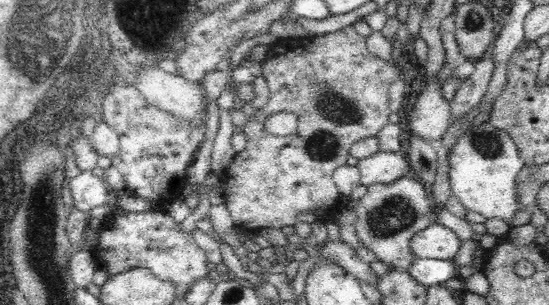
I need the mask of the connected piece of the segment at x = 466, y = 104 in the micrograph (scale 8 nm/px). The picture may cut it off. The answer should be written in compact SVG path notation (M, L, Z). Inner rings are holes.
M476 60L474 62L475 70L469 75L466 80L455 91L453 100L450 101L449 108L451 108L451 122L454 123L465 115L471 108L480 103L488 90L488 85L494 69L493 60Z

